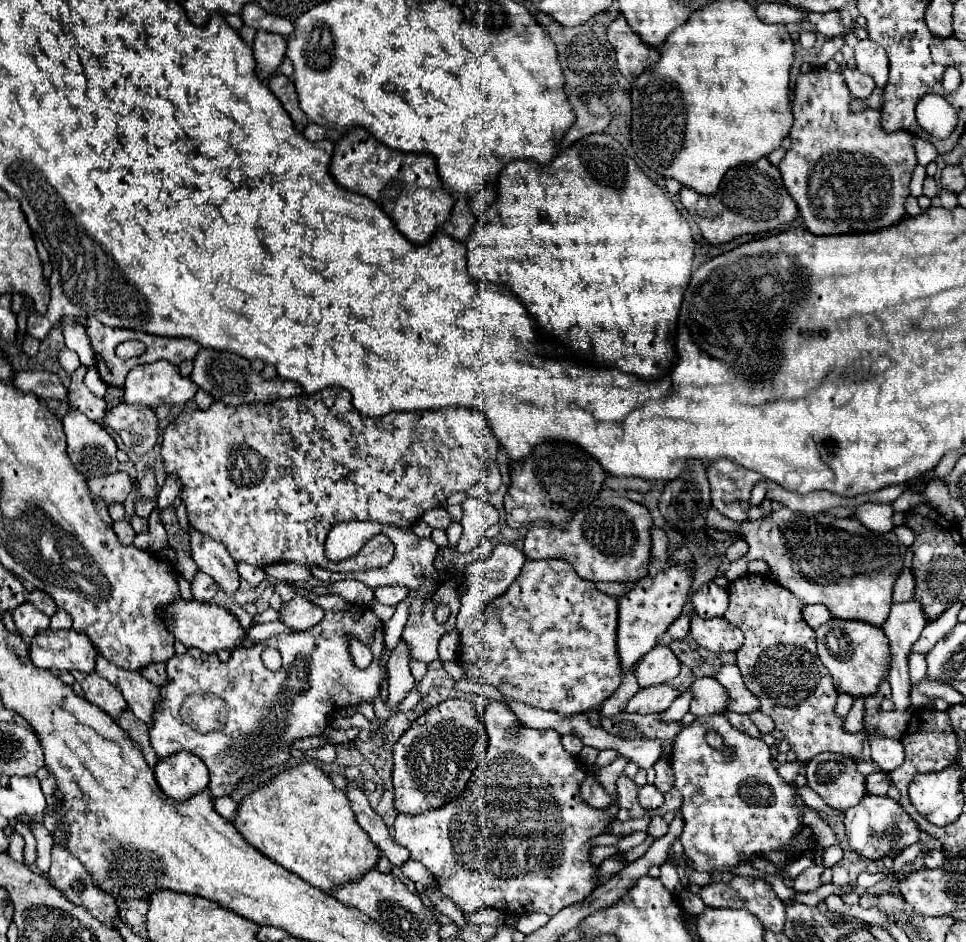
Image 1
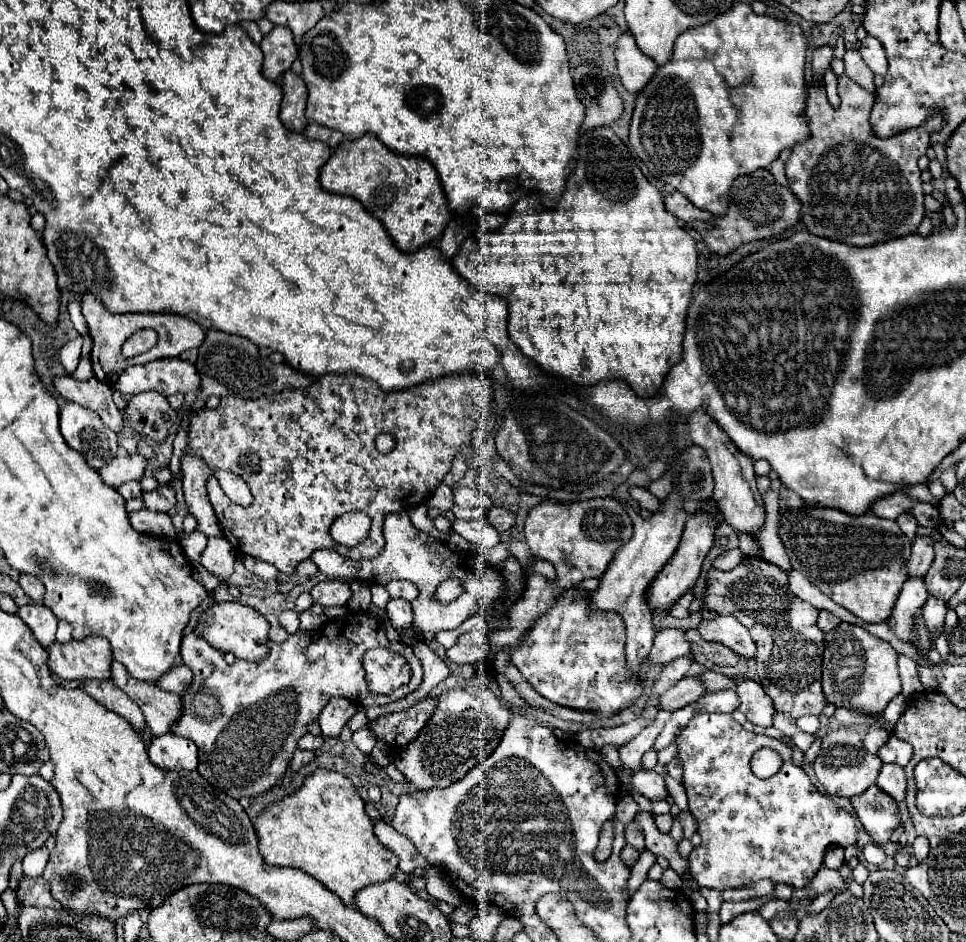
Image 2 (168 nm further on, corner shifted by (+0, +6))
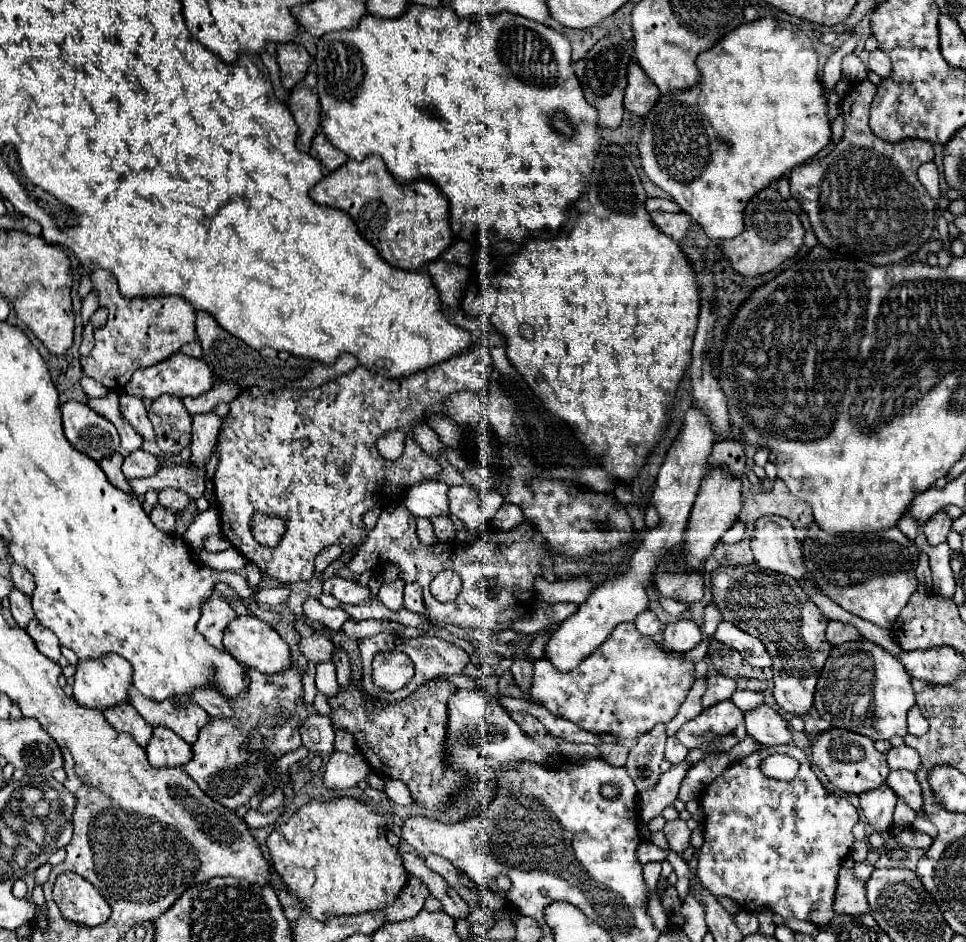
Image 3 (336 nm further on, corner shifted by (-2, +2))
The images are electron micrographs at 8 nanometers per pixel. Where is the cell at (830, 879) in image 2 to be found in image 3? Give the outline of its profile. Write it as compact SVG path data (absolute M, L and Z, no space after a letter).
M843 866L839 872L835 912L847 914L847 916L859 916L859 914L871 912L867 898L865 898L865 880L859 880L853 868Z

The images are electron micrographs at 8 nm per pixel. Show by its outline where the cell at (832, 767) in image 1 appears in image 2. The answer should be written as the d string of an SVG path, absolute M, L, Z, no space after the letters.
M839 728L839 730L831 730L823 736L823 744L821 744L821 752L813 764L815 768L815 776L821 782L821 786L831 794L831 796L839 796L839 798L853 798L857 794L861 794L863 790L867 790L871 784L875 784L875 778L879 774L881 768L881 760L873 754L869 754L863 748L863 742L857 734L855 728Z

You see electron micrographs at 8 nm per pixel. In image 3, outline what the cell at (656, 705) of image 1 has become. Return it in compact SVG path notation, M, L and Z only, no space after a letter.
M721 674L711 676L707 682L707 692L703 694L703 708L709 708L723 700L731 700L735 690L737 690L737 682L733 678L727 678Z

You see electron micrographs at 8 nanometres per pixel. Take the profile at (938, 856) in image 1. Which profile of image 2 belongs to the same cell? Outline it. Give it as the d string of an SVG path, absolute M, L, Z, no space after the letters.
M917 836L913 842L913 856L917 858L917 862L923 862L929 854L929 842L925 836Z

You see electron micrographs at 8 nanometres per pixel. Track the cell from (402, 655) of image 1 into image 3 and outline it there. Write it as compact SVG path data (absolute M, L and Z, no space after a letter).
M397 578L393 582L383 582L379 588L379 600L389 610L401 610L403 608L403 586L405 586L405 582L401 578Z

